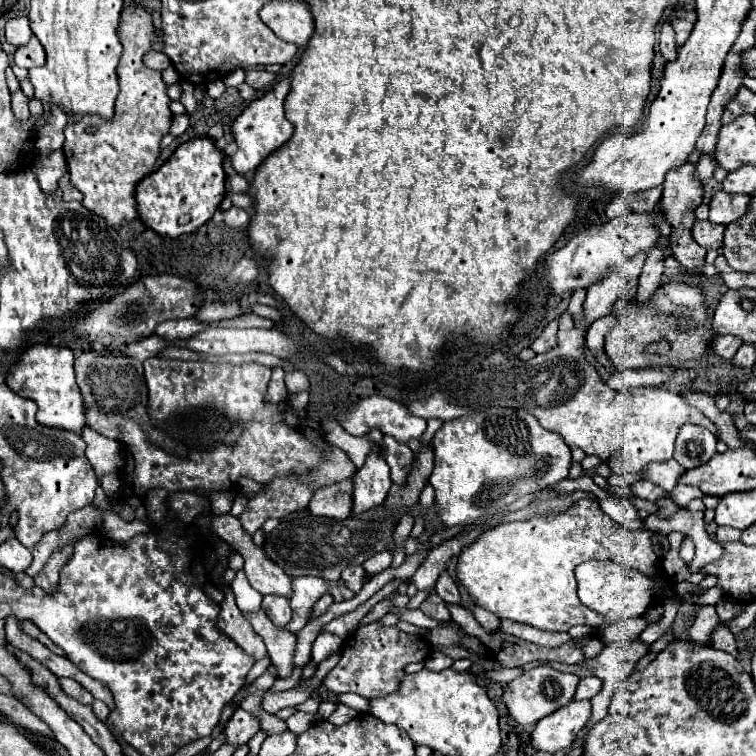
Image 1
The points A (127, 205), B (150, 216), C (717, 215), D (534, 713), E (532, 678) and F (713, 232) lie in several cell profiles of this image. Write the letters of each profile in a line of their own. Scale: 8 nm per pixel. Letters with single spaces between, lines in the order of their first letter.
A
B
C
D E
F

